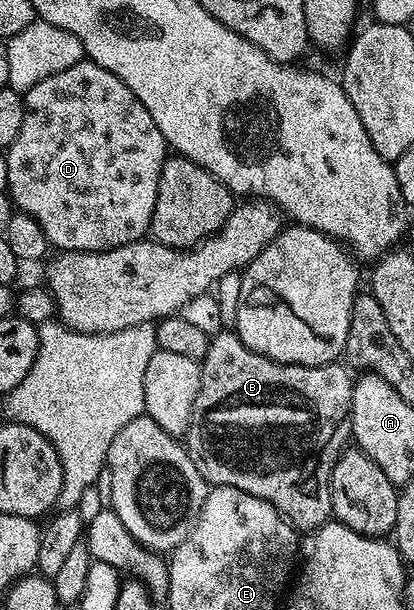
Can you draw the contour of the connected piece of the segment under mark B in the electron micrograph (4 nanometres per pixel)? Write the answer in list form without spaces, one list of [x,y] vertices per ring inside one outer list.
[[[222,330],[212,337],[209,341],[209,349],[205,355],[205,359],[200,361],[201,365],[201,385],[199,386],[199,394],[195,398],[195,406],[193,407],[193,413],[191,414],[191,422],[189,423],[189,429],[185,431],[183,437],[183,443],[186,448],[189,449],[195,466],[199,470],[199,474],[203,474],[206,485],[216,486],[218,484],[226,484],[231,486],[235,490],[243,490],[247,494],[255,494],[255,498],[263,498],[265,502],[271,502],[271,506],[275,506],[275,510],[279,510],[281,515],[298,530],[314,530],[320,527],[321,524],[325,524],[331,520],[333,516],[333,503],[331,502],[331,474],[333,473],[333,467],[338,458],[341,457],[341,453],[345,451],[347,445],[351,440],[351,425],[349,422],[349,415],[351,414],[351,394],[353,393],[353,381],[354,377],[349,376],[350,369],[346,367],[344,363],[334,362],[332,364],[320,364],[319,366],[299,366],[298,364],[280,364],[275,362],[271,358],[267,358],[263,354],[255,354],[247,346],[243,346],[243,342],[237,337],[236,331]]]

